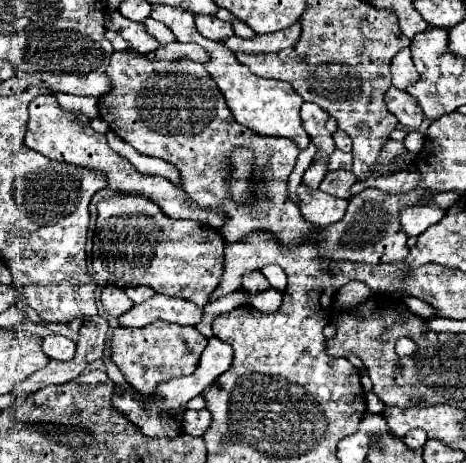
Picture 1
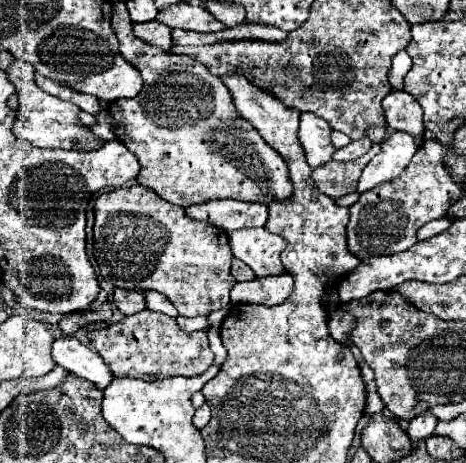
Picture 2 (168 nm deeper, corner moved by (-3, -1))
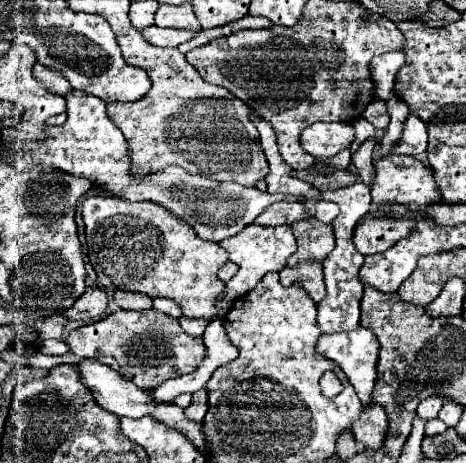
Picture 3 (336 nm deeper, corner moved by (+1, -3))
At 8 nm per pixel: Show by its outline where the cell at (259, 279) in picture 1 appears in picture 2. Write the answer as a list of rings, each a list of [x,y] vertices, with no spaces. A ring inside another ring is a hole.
[[[233,259],[233,265],[231,265],[231,275],[235,277],[235,281],[249,281],[253,275],[253,271],[239,259]]]

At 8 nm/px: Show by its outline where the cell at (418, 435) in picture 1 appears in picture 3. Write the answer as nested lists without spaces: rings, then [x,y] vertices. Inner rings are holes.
[[[429,397],[429,399],[425,399],[425,401],[419,403],[417,417],[421,417],[423,421],[431,421],[431,419],[437,417],[441,405],[443,405],[443,397]]]

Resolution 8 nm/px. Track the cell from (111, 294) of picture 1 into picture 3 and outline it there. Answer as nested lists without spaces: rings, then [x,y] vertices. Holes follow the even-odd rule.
[[[115,291],[113,299],[115,299],[115,303],[121,309],[127,309],[127,311],[131,311],[131,309],[135,309],[135,311],[139,311],[139,309],[151,309],[151,301],[153,301],[149,295],[129,293],[129,291]]]

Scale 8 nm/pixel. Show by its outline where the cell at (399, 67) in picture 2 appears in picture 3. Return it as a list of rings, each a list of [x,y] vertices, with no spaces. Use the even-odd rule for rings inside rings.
[[[403,51],[387,52],[371,61],[371,79],[375,83],[375,95],[379,99],[393,97],[395,77],[405,62],[406,56]]]

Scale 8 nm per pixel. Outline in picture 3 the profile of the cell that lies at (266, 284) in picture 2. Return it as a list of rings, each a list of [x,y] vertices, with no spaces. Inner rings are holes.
[[[305,261],[293,269],[285,267],[279,271],[281,275],[281,285],[289,287],[293,283],[301,283],[305,291],[313,301],[318,304],[325,297],[325,283],[323,279],[323,265],[315,261]]]

